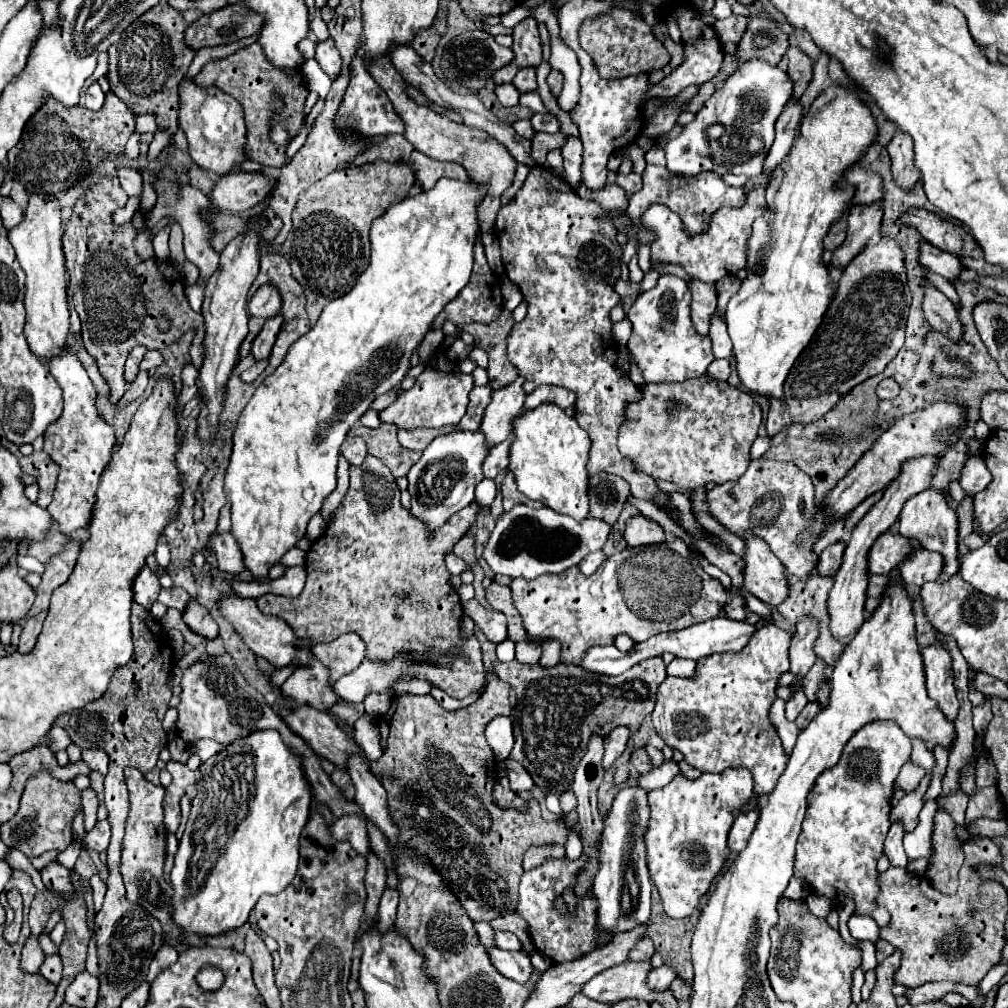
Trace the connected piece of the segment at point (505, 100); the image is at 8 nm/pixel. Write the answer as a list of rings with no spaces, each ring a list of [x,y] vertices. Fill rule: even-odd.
[[[513,83],[495,87],[495,95],[497,95],[499,103],[505,105],[505,107],[515,107],[519,103],[519,89],[513,87]]]

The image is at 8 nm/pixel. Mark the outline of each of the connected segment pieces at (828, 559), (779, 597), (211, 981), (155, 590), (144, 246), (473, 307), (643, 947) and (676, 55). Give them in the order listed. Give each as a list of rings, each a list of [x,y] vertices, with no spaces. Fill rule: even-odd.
[[[839,541],[831,547],[827,547],[821,557],[819,557],[819,565],[817,565],[817,575],[819,577],[835,577],[835,573],[839,571],[841,567],[841,561],[843,561],[843,551],[845,551],[845,543]]]
[[[745,535],[743,589],[767,605],[779,605],[787,597],[787,579],[775,553],[757,535]]]
[[[203,969],[197,975],[197,983],[205,989],[205,991],[213,991],[217,987],[221,987],[223,983],[223,973],[217,969]]]
[[[145,565],[141,567],[141,571],[137,573],[135,581],[133,581],[133,595],[135,595],[135,601],[139,605],[143,605],[145,609],[151,609],[151,605],[157,601],[157,595],[159,595],[159,581],[155,577],[155,573]]]
[[[147,229],[144,233],[137,235],[134,240],[136,253],[142,260],[146,260],[154,256],[152,242],[149,237],[150,230]]]
[[[477,233],[477,241],[475,241],[475,265],[473,265],[473,275],[471,281],[465,285],[465,289],[457,295],[455,301],[451,301],[449,305],[445,305],[445,309],[437,315],[437,319],[433,321],[431,329],[441,329],[445,321],[451,321],[453,325],[463,325],[463,323],[491,323],[501,315],[501,307],[503,307],[503,296],[501,293],[500,283],[495,273],[491,271],[487,257],[485,257],[485,247],[481,243],[481,233]]]
[[[647,937],[647,939],[641,939],[639,945],[635,945],[635,951],[631,951],[629,959],[631,959],[631,961],[647,961],[647,959],[651,959],[653,953],[655,953],[653,943],[651,943],[651,939]]]
[[[665,33],[664,36],[664,46],[668,50],[668,52],[671,55],[671,60],[670,60],[670,66],[672,69],[677,68],[681,63],[683,63],[684,59],[684,53],[683,53],[683,43],[680,41],[679,43],[675,43],[669,33]]]

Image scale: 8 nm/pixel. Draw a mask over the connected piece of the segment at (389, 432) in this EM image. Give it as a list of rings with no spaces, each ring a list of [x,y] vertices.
[[[381,423],[377,429],[369,429],[369,427],[359,425],[359,427],[353,427],[348,436],[350,437],[353,434],[365,439],[367,451],[371,455],[375,455],[377,459],[381,459],[395,477],[401,477],[403,473],[407,475],[411,465],[421,455],[419,451],[409,451],[399,443],[397,425],[395,423]]]

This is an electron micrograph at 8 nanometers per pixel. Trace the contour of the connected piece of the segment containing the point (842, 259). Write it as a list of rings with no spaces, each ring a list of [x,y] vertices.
[[[877,203],[851,207],[849,217],[847,217],[847,237],[833,251],[829,271],[847,267],[847,263],[851,263],[851,259],[855,259],[869,245],[869,241],[877,237],[879,225],[881,225],[881,215],[883,213],[879,211]]]

